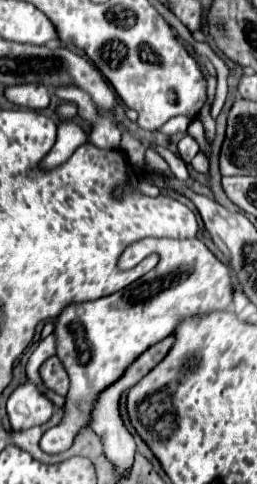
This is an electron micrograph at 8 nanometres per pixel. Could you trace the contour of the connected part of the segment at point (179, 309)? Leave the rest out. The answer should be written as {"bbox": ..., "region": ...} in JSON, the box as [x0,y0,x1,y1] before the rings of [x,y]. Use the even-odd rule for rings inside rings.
{"bbox":[42,239,236,453],"region":[[[142,239],[134,249],[126,251],[132,251],[130,255],[156,253],[160,261],[126,289],[98,301],[70,305],[56,319],[56,355],[70,375],[70,391],[66,395],[62,421],[42,435],[44,453],[62,453],[70,449],[76,435],[84,427],[90,427],[90,411],[94,409],[98,393],[110,387],[110,383],[116,383],[122,371],[126,371],[142,351],[172,335],[174,327],[184,317],[226,311],[232,305],[236,289],[230,269],[218,261],[200,239]]]}

